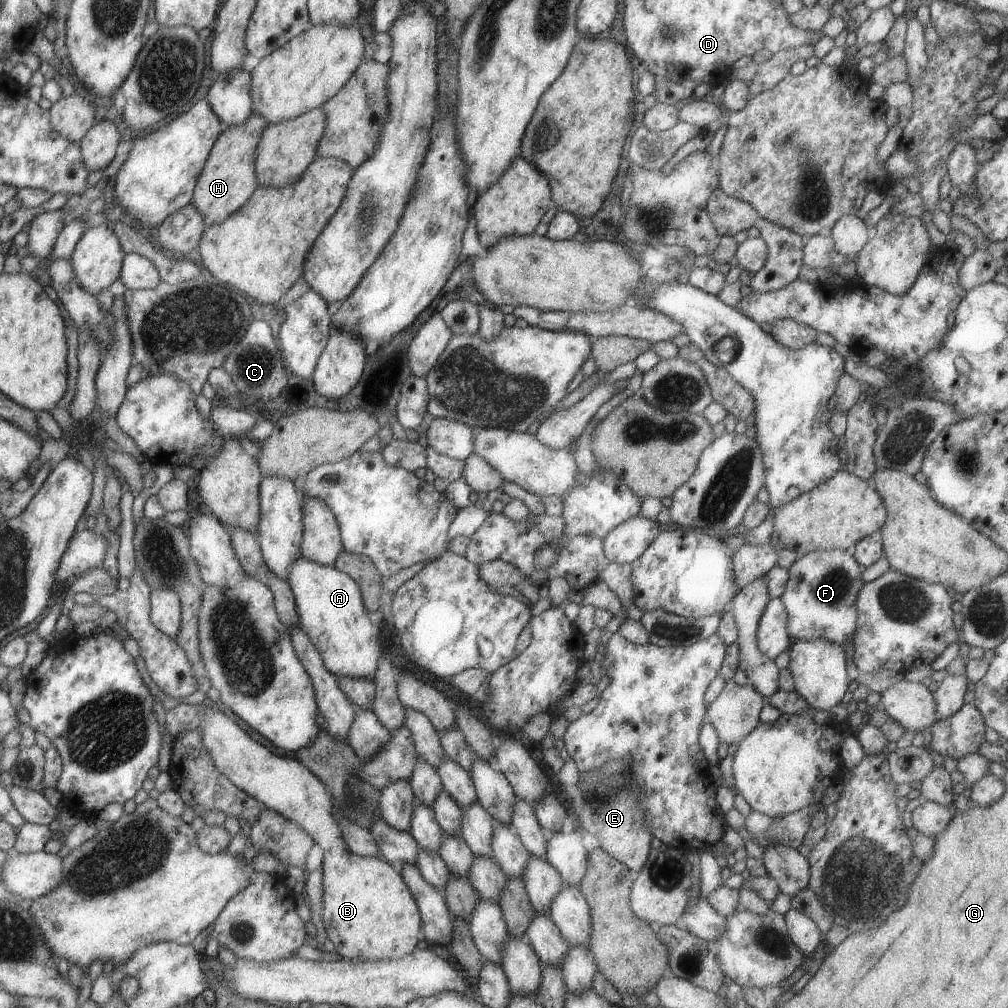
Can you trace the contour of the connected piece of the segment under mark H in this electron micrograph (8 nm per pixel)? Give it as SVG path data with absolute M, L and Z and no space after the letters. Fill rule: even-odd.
M251 113L245 122L237 126L224 126L221 134L213 143L205 164L198 175L190 203L201 214L203 226L221 224L229 218L253 194L257 188L253 158L255 146L261 138L263 129L267 126L264 118L259 114Z

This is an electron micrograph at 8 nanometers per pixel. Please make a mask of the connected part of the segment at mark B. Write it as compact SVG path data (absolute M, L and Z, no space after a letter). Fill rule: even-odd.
M205 703L198 728L201 730L201 744L209 752L215 768L233 786L302 828L323 849L321 916L326 937L334 944L335 957L350 961L393 960L413 952L415 947L423 944L420 912L401 874L385 859L356 855L347 848L341 838L341 830L331 814L334 809L331 796L326 794L325 785L313 772L298 760L289 756L275 756L273 752L269 752L211 704Z

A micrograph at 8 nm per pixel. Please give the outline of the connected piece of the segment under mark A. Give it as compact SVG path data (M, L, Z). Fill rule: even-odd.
M295 558L289 564L289 574L286 580L293 592L294 608L299 616L300 628L304 630L315 650L319 652L323 666L337 678L365 678L374 680L377 660L382 656L379 640L379 629L367 618L367 610L363 606L363 600L359 585L347 574L339 572L335 567L323 566L311 562L306 558Z

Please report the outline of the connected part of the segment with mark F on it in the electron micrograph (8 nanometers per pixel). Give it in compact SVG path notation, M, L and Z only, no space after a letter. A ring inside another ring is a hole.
M833 549L805 553L794 560L788 568L781 602L787 614L787 632L792 640L825 640L844 649L845 642L853 640L857 612L855 598L863 586L861 566L851 550Z

